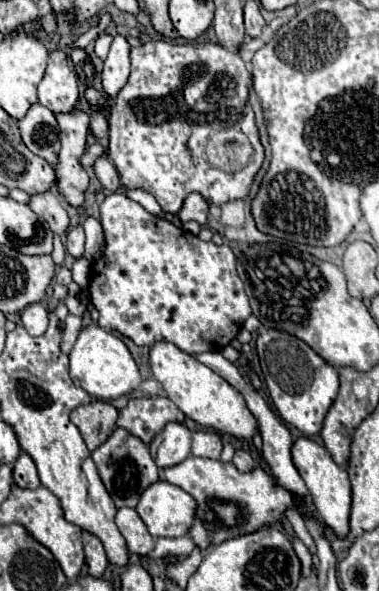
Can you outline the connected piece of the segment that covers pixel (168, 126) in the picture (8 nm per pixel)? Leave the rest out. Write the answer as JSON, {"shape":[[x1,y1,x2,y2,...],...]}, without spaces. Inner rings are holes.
{"shape":[[149,41,141,47,131,49,131,77,127,85,119,91,115,105,109,114,108,157,127,189,145,189,155,195,163,211,177,213,181,203,189,193,201,193,211,205,225,205,229,201,245,199,253,185,257,171,265,161,265,149,259,141,259,131,255,127,255,113,249,105,249,73,245,61,235,53,227,51,217,43,171,43,171,41],[233,127,243,131,251,145,253,157,243,169,235,167,235,173,225,173,215,169,205,159,207,137,215,129]]}

